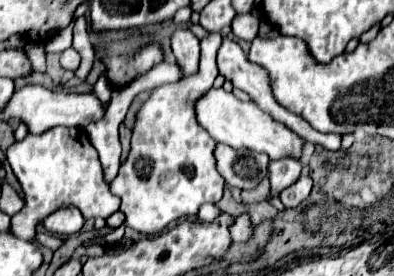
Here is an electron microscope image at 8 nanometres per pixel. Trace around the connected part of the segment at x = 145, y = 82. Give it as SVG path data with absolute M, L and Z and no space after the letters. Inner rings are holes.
M162 45L162 47L165 54L165 62L162 65L163 67L165 66L164 69L160 69L161 71L159 71L157 75L155 73L150 75L148 71L130 85L126 85L126 87L114 91L114 93L112 93L110 107L106 109L104 119L100 119L100 121L96 121L96 123L90 123L90 125L86 127L86 133L88 133L88 137L90 137L90 143L96 147L98 155L100 155L100 161L102 161L102 167L104 167L104 179L106 179L106 183L110 183L110 181L116 177L118 167L120 167L120 151L122 151L122 149L120 149L119 127L120 123L122 123L122 119L124 119L124 115L126 115L126 111L128 111L128 107L130 107L130 103L132 103L132 99L134 99L140 91L153 90L165 83L178 82L182 79L180 69L176 64L176 58L174 57L171 48L164 47L164 45ZM175 71L178 72L174 73Z

